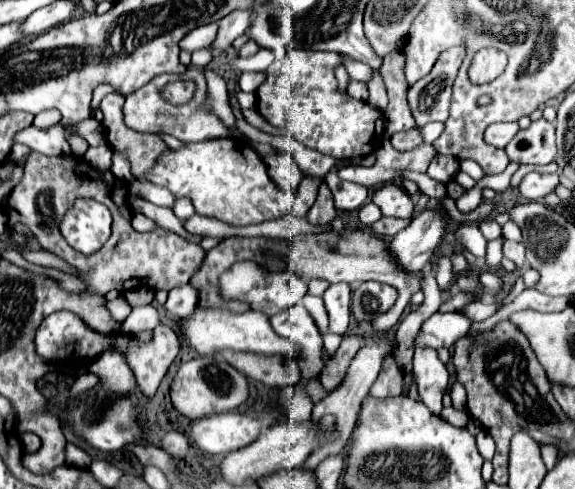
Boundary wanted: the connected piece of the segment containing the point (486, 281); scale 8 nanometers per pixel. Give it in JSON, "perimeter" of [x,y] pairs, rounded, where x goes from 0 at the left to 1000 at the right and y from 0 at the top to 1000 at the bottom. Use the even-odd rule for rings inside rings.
{"perimeter":[[[852,554],[835,562],[835,577],[842,585],[849,585],[849,593],[852,595],[868,595],[875,585],[875,573],[863,558]]]}

